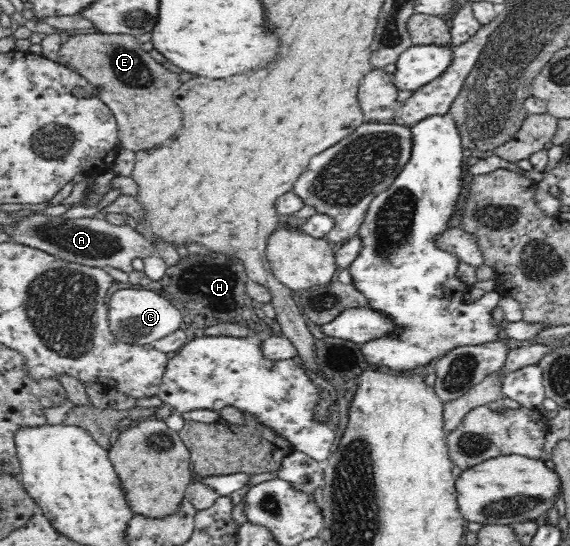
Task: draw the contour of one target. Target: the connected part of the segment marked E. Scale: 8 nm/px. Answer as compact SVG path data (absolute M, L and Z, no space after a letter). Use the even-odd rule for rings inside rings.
M82 33L69 36L58 51L58 62L69 63L74 71L82 75L94 88L92 95L97 95L115 115L118 141L121 147L129 151L161 147L169 143L181 127L181 109L173 103L173 91L179 87L175 75L171 75L163 65L155 63L149 53L141 49L136 36L129 34Z

